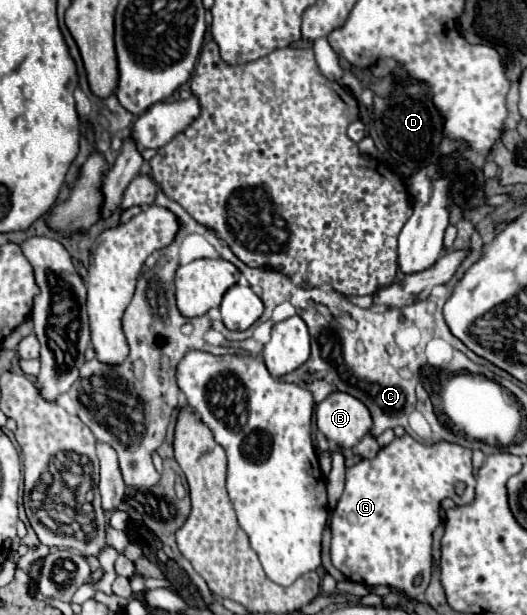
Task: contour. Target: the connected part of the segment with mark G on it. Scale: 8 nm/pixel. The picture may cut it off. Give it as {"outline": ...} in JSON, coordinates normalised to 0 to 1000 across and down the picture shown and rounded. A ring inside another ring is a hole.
{"outline":[[[780,707],[750,711],[734,727],[727,727],[712,746],[685,746],[658,763],[651,805],[628,841],[628,912],[632,919],[670,948],[689,948],[700,954],[734,951],[772,964],[784,974],[795,974],[818,941],[818,867],[837,850],[833,824],[837,815],[856,808],[871,824],[894,821],[901,811],[901,776],[894,763],[894,730],[829,717],[822,724],[803,724]],[[863,785],[882,785],[879,808],[863,805]]]}

